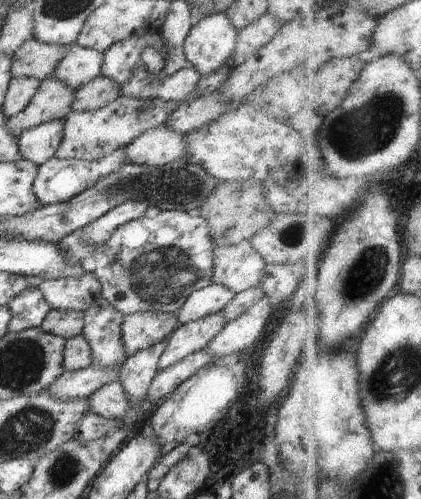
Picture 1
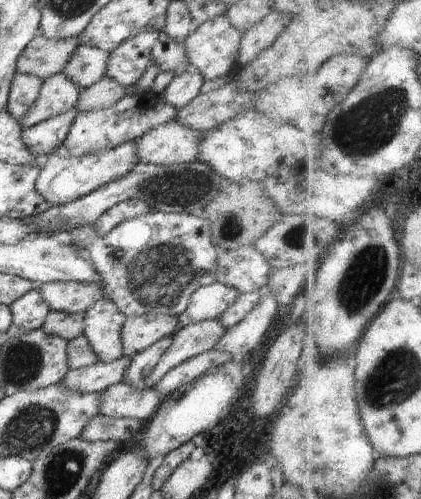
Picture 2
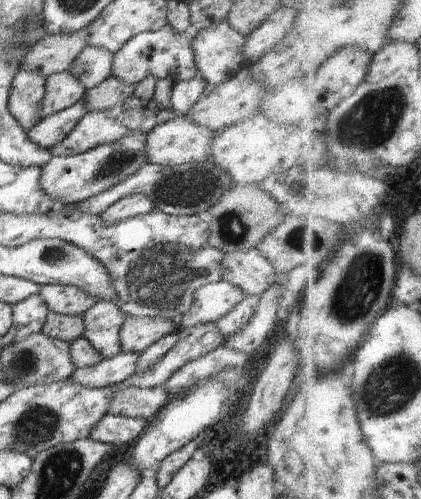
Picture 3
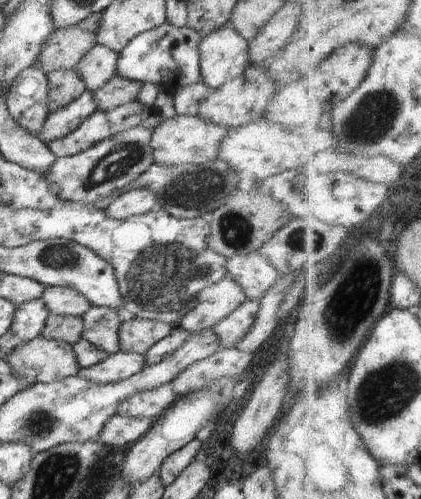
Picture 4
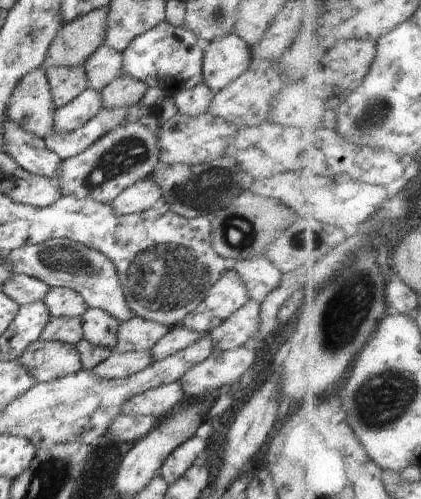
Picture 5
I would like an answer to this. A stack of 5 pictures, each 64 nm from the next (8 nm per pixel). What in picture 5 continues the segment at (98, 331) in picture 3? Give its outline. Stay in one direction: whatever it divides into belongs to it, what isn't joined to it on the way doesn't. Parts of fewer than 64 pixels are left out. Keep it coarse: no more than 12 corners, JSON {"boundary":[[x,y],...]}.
{"boundary":[[88,308],[81,317],[83,339],[115,349],[118,323]]}

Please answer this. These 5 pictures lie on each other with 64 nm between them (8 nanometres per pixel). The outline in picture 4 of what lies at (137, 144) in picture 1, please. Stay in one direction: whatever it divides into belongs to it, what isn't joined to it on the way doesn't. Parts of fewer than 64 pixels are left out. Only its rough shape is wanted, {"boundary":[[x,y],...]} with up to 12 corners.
{"boundary":[[174,115],[151,130],[154,163],[217,159],[229,127]]}

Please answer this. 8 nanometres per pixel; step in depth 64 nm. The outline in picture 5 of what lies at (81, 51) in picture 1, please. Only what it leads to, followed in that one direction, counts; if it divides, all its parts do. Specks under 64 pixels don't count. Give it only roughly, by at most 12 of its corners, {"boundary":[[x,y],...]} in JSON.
{"boundary":[[103,45],[83,66],[89,89],[125,76],[123,54]]}

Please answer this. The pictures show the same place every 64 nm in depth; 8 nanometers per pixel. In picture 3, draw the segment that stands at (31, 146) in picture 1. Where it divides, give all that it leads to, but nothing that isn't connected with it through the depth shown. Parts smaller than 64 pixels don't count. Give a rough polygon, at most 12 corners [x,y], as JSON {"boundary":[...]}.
{"boundary":[[86,102],[44,117],[26,136],[49,150],[87,113]]}

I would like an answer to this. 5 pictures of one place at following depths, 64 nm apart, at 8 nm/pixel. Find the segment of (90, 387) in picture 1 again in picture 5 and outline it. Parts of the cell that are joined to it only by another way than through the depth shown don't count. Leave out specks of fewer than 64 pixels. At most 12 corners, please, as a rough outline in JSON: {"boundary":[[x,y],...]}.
{"boundary":[[148,351],[113,353],[91,372],[124,379],[154,362]]}

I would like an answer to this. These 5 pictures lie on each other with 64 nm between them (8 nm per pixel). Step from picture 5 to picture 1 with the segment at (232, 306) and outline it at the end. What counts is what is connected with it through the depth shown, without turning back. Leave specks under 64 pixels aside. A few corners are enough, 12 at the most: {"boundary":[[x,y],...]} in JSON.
{"boundary":[[212,283],[176,315],[186,324],[223,311],[236,293]]}

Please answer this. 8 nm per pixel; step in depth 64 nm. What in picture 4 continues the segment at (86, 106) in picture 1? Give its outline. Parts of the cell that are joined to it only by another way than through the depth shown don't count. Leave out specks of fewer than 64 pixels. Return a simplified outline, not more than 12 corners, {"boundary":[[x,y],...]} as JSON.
{"boundary":[[116,75],[92,91],[104,112],[137,100],[141,82]]}

